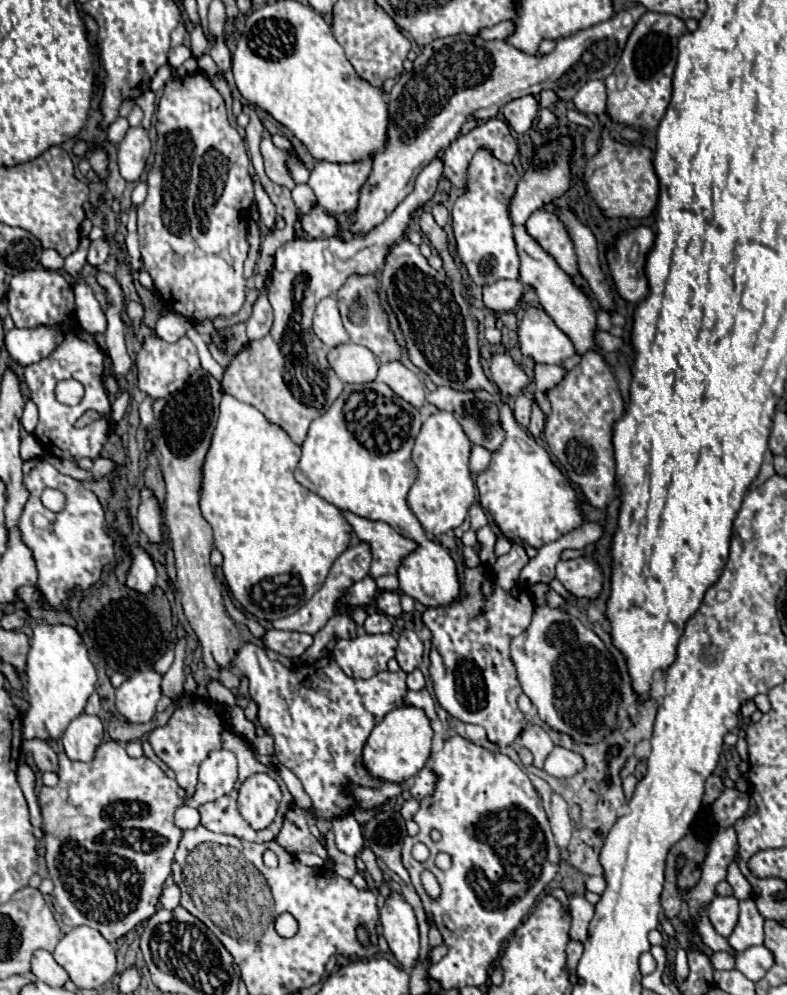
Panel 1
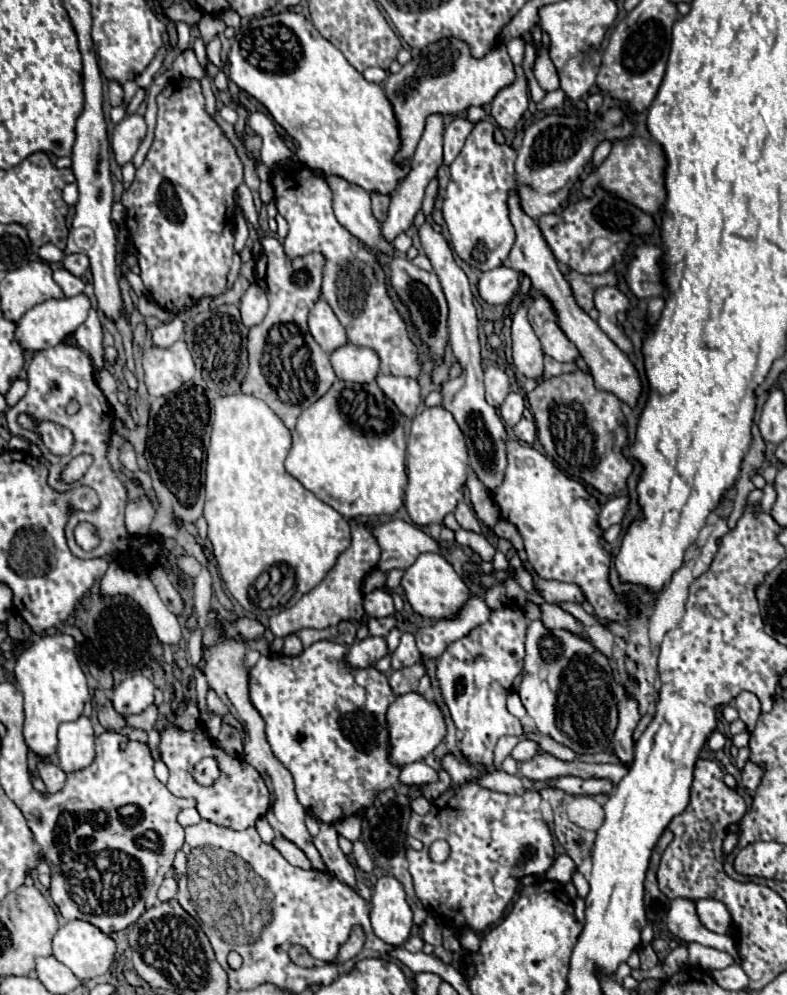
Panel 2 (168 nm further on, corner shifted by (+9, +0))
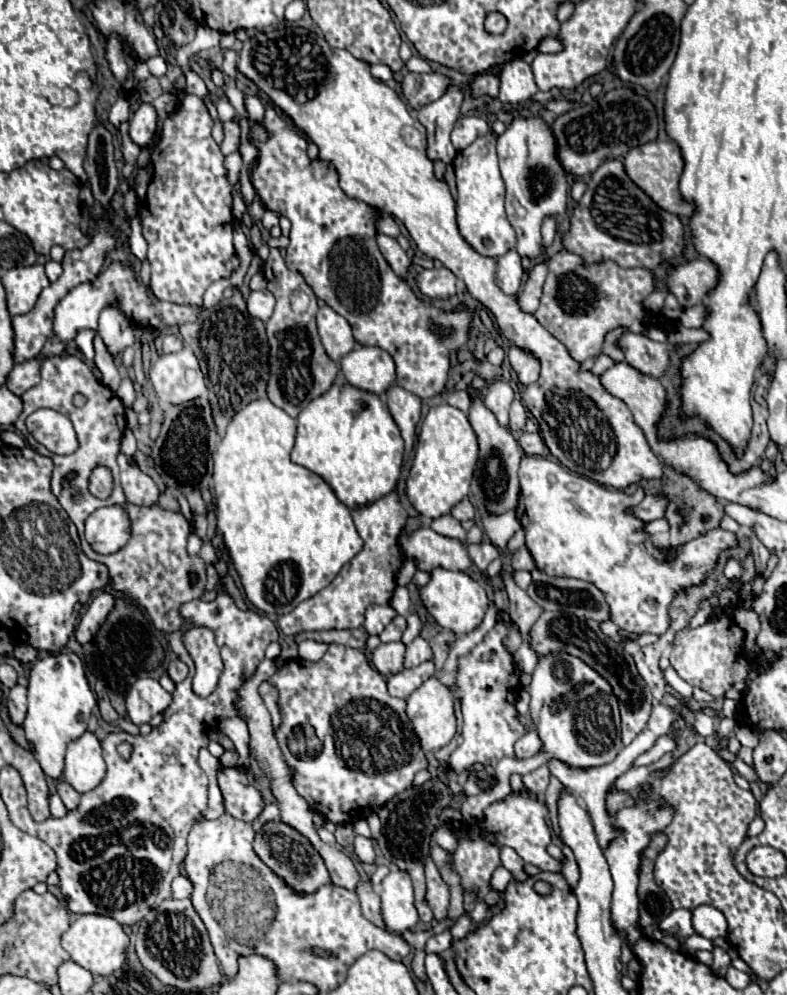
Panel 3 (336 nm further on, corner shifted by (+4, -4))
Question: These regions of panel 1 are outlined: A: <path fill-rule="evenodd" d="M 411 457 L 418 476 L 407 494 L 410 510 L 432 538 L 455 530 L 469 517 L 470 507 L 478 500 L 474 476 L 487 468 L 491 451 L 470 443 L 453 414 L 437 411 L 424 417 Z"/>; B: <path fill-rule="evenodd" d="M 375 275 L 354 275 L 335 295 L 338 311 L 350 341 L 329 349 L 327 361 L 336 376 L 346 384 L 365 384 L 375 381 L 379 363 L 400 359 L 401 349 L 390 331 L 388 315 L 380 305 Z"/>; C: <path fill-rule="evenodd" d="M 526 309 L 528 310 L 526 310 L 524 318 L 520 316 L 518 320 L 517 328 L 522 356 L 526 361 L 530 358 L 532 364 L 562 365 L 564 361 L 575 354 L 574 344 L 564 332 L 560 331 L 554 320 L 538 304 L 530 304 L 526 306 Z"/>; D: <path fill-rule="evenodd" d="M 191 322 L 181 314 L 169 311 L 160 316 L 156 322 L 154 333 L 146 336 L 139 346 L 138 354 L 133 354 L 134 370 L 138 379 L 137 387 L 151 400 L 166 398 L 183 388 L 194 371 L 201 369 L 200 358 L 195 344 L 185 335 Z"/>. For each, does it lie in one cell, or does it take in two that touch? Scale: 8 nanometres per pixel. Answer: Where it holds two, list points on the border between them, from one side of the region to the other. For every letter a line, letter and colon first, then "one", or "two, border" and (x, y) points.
A: two, border (472, 443), (468, 467), (474, 475)
B: two, border (350, 341), (367, 347), (379, 362)
C: one
D: two, border (154, 333), (171, 342), (185, 335)

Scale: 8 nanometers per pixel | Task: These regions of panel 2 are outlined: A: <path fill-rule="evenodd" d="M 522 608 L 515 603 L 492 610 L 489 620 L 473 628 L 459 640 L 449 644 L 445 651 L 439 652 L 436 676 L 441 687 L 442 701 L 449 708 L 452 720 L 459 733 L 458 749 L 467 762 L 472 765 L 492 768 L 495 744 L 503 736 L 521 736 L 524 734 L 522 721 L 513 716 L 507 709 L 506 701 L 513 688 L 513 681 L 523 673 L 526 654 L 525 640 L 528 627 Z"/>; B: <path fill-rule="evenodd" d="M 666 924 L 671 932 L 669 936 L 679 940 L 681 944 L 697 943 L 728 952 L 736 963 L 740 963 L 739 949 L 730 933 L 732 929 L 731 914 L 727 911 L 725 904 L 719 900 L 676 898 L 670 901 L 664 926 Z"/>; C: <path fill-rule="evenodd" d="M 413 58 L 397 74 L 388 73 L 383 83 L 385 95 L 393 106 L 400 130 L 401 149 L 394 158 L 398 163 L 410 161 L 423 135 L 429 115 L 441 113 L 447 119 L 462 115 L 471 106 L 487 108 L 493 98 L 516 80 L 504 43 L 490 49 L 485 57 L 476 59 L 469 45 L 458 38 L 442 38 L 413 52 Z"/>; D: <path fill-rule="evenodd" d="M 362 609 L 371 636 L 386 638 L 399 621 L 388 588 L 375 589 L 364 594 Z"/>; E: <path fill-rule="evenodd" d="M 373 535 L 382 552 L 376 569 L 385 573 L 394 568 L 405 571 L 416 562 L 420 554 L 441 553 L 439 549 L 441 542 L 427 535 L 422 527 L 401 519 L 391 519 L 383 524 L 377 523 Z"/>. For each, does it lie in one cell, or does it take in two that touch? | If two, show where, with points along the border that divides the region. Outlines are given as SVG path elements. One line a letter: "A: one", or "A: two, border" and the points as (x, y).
A: one
B: two, border (695, 900), (696, 916), (708, 929), (720, 934), (729, 933)
C: one
D: two, border (396, 614), (380, 617), (365, 618)
E: one

